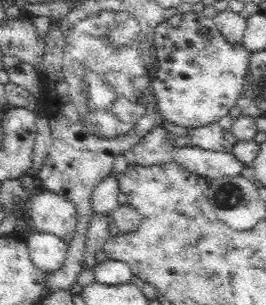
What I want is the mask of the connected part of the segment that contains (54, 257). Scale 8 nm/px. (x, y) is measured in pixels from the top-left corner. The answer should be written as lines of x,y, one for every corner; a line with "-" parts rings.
33,232
24,242
33,267
41,274
55,274
63,267
67,244
52,234

